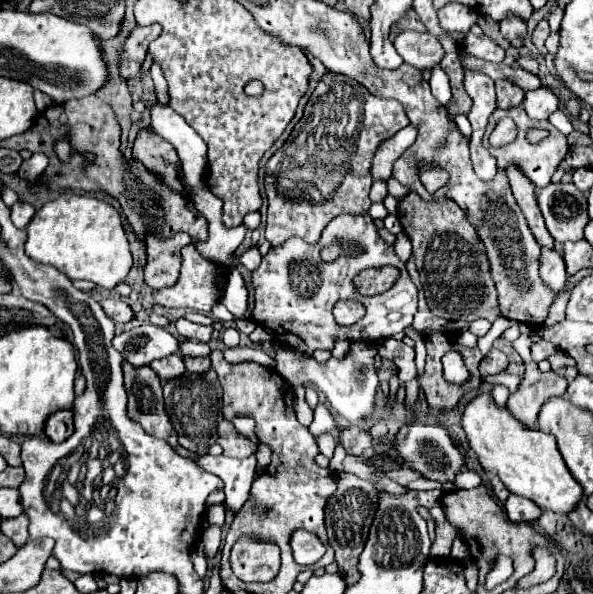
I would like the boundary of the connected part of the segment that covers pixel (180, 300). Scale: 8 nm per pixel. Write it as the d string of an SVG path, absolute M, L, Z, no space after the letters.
M190 244L190 246L182 248L182 270L180 270L180 278L178 278L176 286L156 290L154 298L160 306L192 308L198 312L200 310L210 312L224 286L222 284L224 272L226 272L224 268L216 266L216 274L214 274L212 264L208 260L204 260Z

